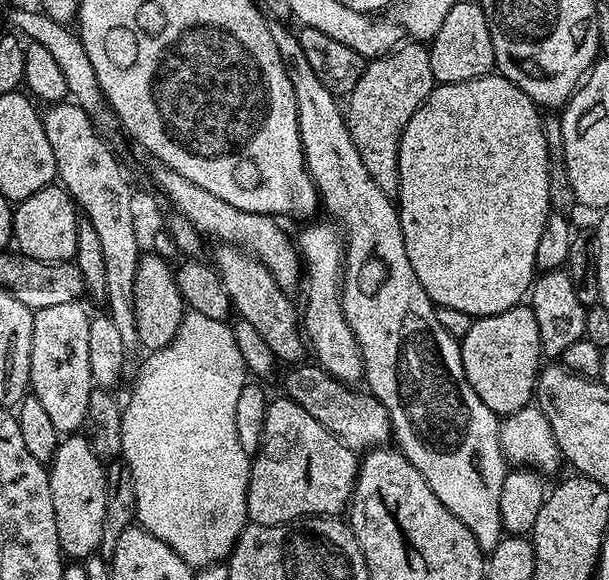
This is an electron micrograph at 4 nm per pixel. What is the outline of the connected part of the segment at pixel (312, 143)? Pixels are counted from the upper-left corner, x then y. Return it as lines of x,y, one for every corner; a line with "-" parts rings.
277,30
273,37
275,46
279,46
279,58
283,58
287,78
291,78
291,86
295,90
305,166
318,190
320,203
329,207
330,214
334,216
330,217
343,229
345,266
341,282
341,305
357,339
361,361
365,363
364,383
369,383
366,384
368,391
379,402
383,402
396,447
413,463
415,470
423,474
435,498
439,498
439,502
443,502
443,506
451,510
451,514
455,514
455,518
459,518
459,522
463,522
467,530
471,530
482,553
488,554
503,539
499,494
503,494
507,461
501,452
497,433
499,417
496,412
483,406
479,394
471,390
463,370
461,345
458,340
451,338
451,334
447,334
447,330
443,330
443,326
439,326
433,300
427,290
423,290
419,278
415,278
415,270
411,270
403,242
398,205
394,197
383,194
383,190
379,190
379,186
371,182
371,174
367,174
367,166
363,166
363,158
359,158
355,142
351,142
349,127
338,97
327,90
327,86
319,82
315,70
311,70
307,57
303,54
303,46
299,46
297,41
296,31

